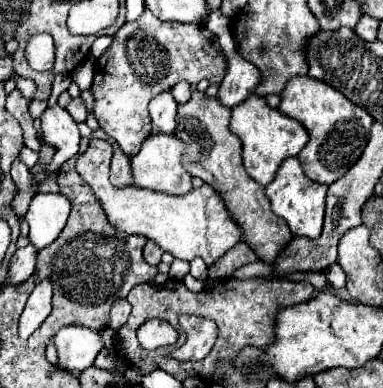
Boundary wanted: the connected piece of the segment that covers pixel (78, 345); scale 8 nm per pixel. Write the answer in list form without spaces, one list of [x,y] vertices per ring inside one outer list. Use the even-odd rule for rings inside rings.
[[[64,326],[54,336],[58,350],[58,368],[66,372],[82,372],[94,364],[96,354],[104,348],[98,332],[82,326]]]

